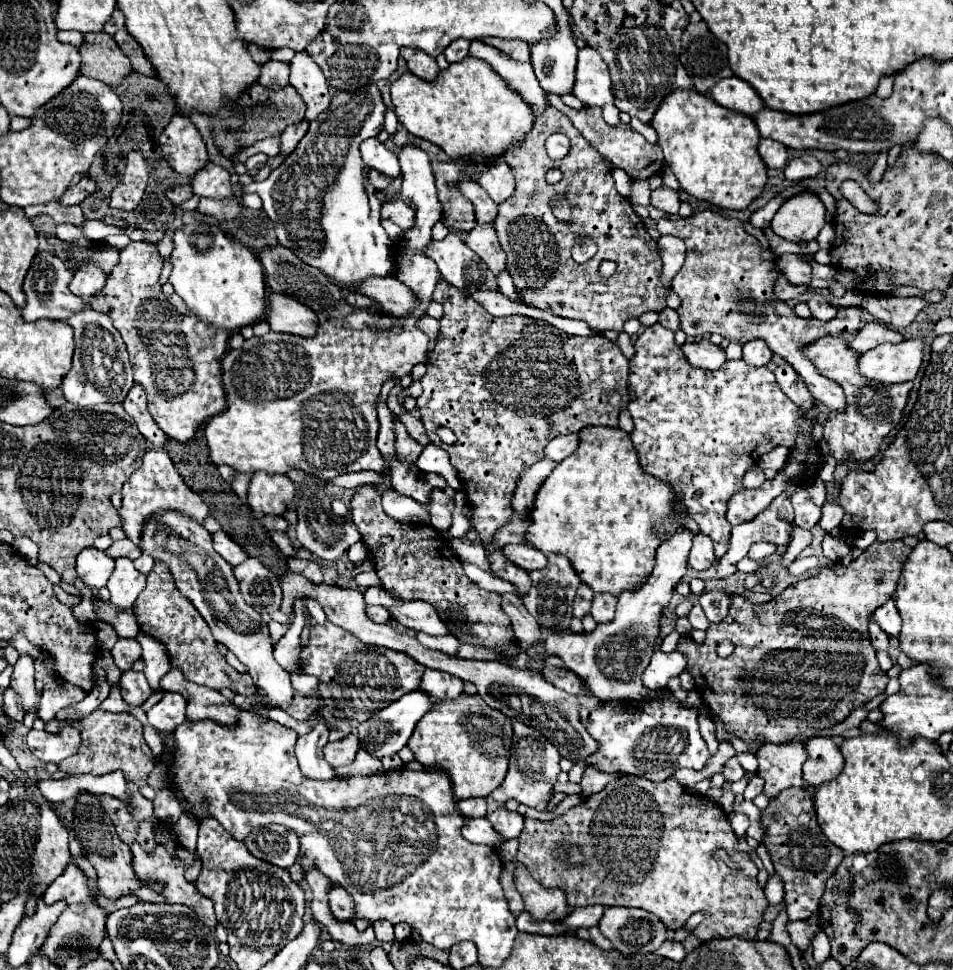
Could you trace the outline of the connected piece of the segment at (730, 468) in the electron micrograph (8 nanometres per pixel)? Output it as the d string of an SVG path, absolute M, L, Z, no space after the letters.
M660 324L646 328L638 336L634 348L636 354L630 362L630 390L636 392L638 398L628 404L628 412L634 420L630 440L638 454L638 462L644 472L672 486L672 492L682 498L688 514L698 524L700 534L712 538L714 554L720 558L730 544L732 526L724 520L724 508L730 496L744 488L742 476L764 452L776 446L792 448L798 408L792 406L792 400L786 398L766 366L754 368L744 360L730 360L718 370L692 368L684 360L680 346L674 342L674 332Z

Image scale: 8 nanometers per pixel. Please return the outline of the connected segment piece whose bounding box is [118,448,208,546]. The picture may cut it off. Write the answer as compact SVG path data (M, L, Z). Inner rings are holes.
M148 450L144 454L144 462L140 466L140 470L136 470L136 474L132 474L122 488L122 506L118 508L118 516L122 520L122 530L126 532L126 536L140 546L140 538L144 532L144 526L148 520L160 516L166 510L174 510L198 524L204 522L204 518L208 516L208 506L202 502L200 494L192 492L186 482L182 480L182 476L178 474L178 470L174 468L168 452L156 452Z

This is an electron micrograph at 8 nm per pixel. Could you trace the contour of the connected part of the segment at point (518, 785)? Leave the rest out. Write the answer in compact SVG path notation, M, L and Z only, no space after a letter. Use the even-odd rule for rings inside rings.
M514 720L510 768L508 768L508 774L506 774L504 782L490 796L498 802L506 802L506 800L514 798L518 804L548 812L546 806L552 798L552 788L554 788L556 776L560 772L558 760L560 760L560 754L554 748L554 744L544 740L544 736L540 736L540 732L536 732L534 728L528 728L526 724L520 724L518 720Z

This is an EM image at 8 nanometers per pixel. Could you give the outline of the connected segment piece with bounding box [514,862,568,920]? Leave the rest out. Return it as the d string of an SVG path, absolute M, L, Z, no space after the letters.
M516 862L514 870L516 890L522 894L524 910L536 920L562 920L568 914L568 902L564 902L564 892L556 888L544 888L538 884L530 872Z

